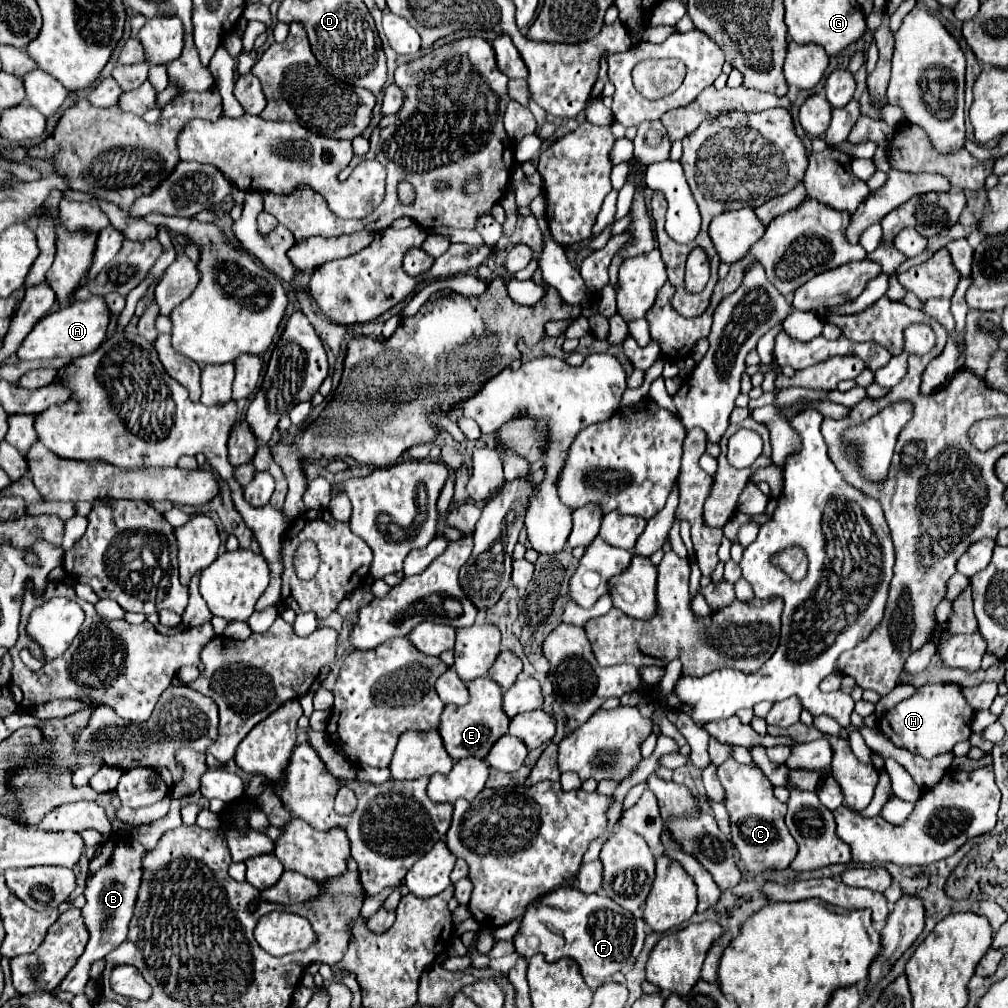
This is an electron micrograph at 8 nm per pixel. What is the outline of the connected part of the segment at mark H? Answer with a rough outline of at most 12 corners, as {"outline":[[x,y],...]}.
{"outline":[[956,683],[922,685],[884,715],[896,747],[932,759],[970,739]]}

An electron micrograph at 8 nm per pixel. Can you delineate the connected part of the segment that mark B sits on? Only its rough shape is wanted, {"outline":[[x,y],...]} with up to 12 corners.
{"outline":[[122,837],[86,877],[88,945],[58,987],[82,993],[90,965],[126,939],[146,849]]}

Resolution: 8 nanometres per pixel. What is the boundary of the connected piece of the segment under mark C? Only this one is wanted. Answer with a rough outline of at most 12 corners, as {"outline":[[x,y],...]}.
{"outline":[[754,763],[718,767],[732,841],[752,873],[786,869],[786,805]]}

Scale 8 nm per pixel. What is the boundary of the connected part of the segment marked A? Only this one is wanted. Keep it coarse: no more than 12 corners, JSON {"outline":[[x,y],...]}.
{"outline":[[104,297],[42,317],[18,359],[82,357],[106,341]]}

